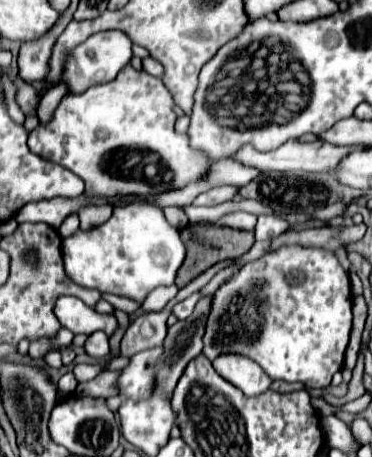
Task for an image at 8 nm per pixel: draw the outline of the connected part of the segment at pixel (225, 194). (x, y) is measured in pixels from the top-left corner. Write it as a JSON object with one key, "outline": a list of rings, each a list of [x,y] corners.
{"outline":[[[217,186],[217,188],[209,190],[209,192],[199,194],[193,204],[195,206],[217,206],[217,204],[233,200],[237,194],[239,194],[237,186]]]}

